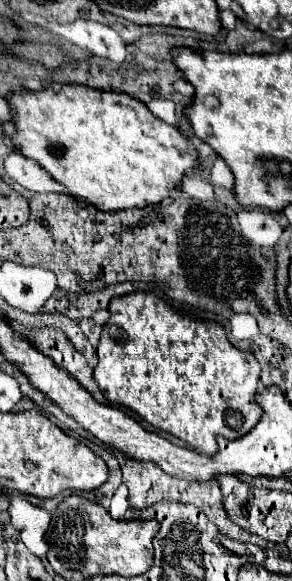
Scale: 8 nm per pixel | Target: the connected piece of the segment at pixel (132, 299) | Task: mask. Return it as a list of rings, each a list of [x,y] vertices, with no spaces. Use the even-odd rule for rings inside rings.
[[[136,292],[136,294],[126,294],[126,296],[120,296],[120,298],[114,298],[114,300],[110,300],[108,312],[110,312],[110,320],[102,328],[100,346],[96,350],[98,364],[94,368],[94,380],[100,386],[100,390],[102,390],[102,394],[104,394],[104,398],[108,402],[114,402],[114,404],[120,404],[120,406],[126,406],[126,408],[134,410],[136,414],[140,414],[154,428],[164,430],[164,432],[170,432],[172,436],[188,442],[194,450],[198,450],[202,454],[208,454],[208,456],[218,452],[216,436],[224,436],[228,440],[236,440],[236,438],[242,438],[244,434],[248,434],[258,424],[258,420],[262,418],[262,408],[258,408],[258,404],[254,400],[256,388],[258,388],[258,380],[260,380],[258,362],[254,360],[254,356],[250,352],[242,352],[242,350],[238,350],[236,346],[230,344],[228,334],[226,334],[226,328],[222,324],[212,322],[212,320],[198,320],[198,318],[180,314],[172,306],[168,306],[164,300],[160,300],[158,296],[154,296],[152,292],[142,292],[142,294]]]

